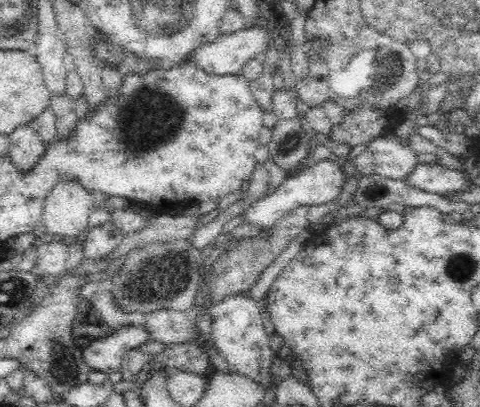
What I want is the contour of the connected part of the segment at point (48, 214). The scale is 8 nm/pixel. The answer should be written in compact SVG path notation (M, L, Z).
M61 176L43 204L41 220L46 232L73 237L85 234L89 216L96 210L95 199L96 196L80 182L70 176Z

